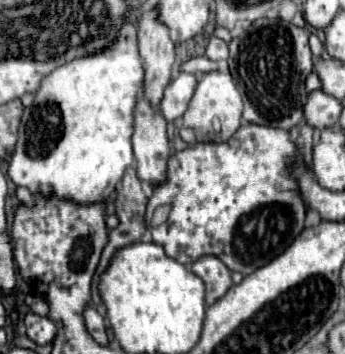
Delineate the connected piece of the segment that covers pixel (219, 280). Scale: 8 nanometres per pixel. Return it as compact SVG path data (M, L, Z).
M202 256L192 264L192 272L198 274L206 284L206 304L214 304L232 286L232 272L216 256Z

